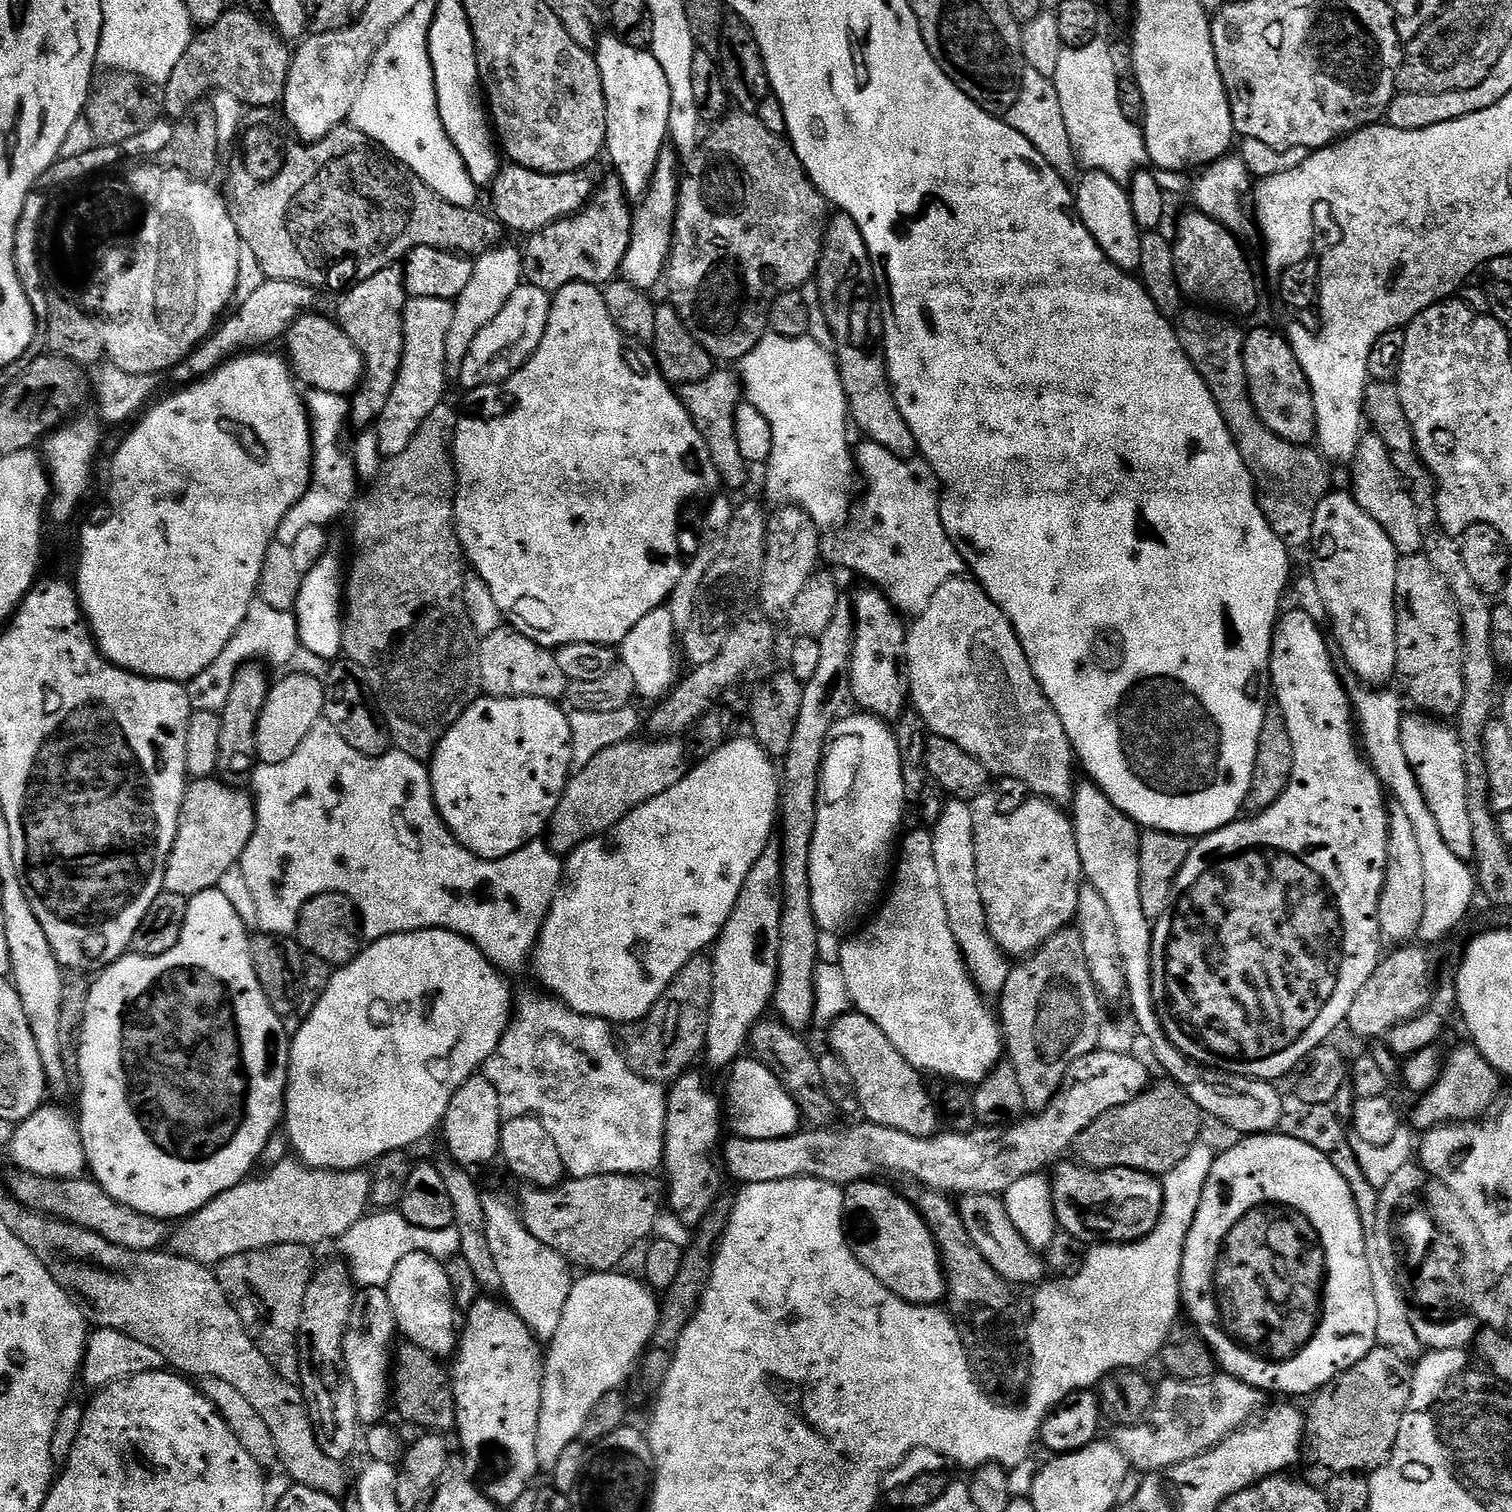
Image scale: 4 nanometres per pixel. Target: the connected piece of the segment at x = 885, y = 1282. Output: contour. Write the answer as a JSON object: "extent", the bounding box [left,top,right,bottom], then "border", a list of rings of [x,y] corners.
{"extent":[843,1178,946,1305],"border":[[[869,1178],[843,1189],[844,1236],[854,1258],[858,1258],[886,1290],[906,1303],[939,1305],[946,1296],[944,1266],[926,1222],[899,1191],[891,1192],[886,1185],[876,1183],[880,1182]]]}

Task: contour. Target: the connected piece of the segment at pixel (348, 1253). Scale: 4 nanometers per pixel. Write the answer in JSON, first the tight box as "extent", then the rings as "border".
{"extent":[338,1210,459,1289],"border":[[[376,1210],[364,1217],[345,1236],[341,1236],[338,1247],[343,1263],[348,1265],[352,1279],[360,1288],[387,1289],[390,1274],[394,1274],[394,1266],[406,1258],[406,1254],[424,1252],[436,1260],[447,1262],[453,1257],[459,1257],[459,1234],[454,1227],[442,1230],[422,1230],[410,1222],[398,1210]]]}

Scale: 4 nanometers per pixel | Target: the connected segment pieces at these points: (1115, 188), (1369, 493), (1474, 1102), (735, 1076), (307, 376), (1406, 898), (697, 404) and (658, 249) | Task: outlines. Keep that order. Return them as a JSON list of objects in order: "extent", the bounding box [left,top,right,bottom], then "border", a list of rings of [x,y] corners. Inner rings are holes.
[{"extent":[1074,171,1142,274],"border":[[[1089,171],[1075,185],[1074,212],[1082,227],[1090,230],[1097,248],[1102,249],[1106,258],[1114,262],[1114,266],[1118,266],[1129,274],[1139,269],[1142,262],[1142,242],[1140,241],[1142,231],[1135,222],[1129,189],[1125,185],[1119,184],[1104,172]]]},{"extent":[1350,430,1426,556],"border":[[[1368,430],[1363,433],[1358,442],[1358,450],[1354,454],[1350,465],[1352,471],[1352,485],[1350,491],[1356,497],[1358,506],[1386,530],[1390,542],[1394,542],[1400,556],[1419,556],[1424,550],[1426,530],[1418,524],[1418,513],[1415,509],[1411,489],[1402,474],[1394,468],[1390,460],[1390,453],[1382,438],[1375,432]]]},{"extent":[1411,1042,1500,1130],"border":[[[1465,1042],[1449,1056],[1447,1053],[1434,1086],[1417,1099],[1420,1101],[1412,1112],[1411,1127],[1416,1130],[1431,1130],[1453,1122],[1481,1119],[1489,1111],[1487,1108],[1492,1103],[1497,1103],[1496,1095],[1500,1092],[1500,1083],[1500,1073],[1488,1065],[1484,1055],[1475,1046]]]},{"extent":[724,1056,802,1141],"border":[[[742,1056],[728,1070],[728,1090],[724,1093],[724,1116],[730,1132],[751,1141],[792,1136],[799,1131],[802,1117],[797,1104],[776,1076],[755,1057]]]},{"extent":[286,314,364,396],"border":[[[309,314],[292,323],[286,343],[286,359],[295,379],[308,390],[326,390],[330,394],[348,396],[360,386],[364,376],[364,356],[358,354],[358,346],[342,331],[335,319]]]},{"extent":[1378,803,1426,946],"border":[[[1393,803],[1388,808],[1388,861],[1386,862],[1386,874],[1384,875],[1384,885],[1378,902],[1378,922],[1380,923],[1380,934],[1385,941],[1388,940],[1392,946],[1404,946],[1416,940],[1418,926],[1422,926],[1422,910],[1424,909],[1424,899],[1426,898],[1426,869],[1422,866],[1422,854],[1414,829],[1410,822],[1410,817],[1406,815],[1406,810],[1402,806]]]},{"extent":[678,370,750,488],"border":[[[714,370],[710,378],[702,378],[702,382],[681,384],[678,395],[686,410],[692,415],[696,429],[702,434],[706,446],[712,455],[716,473],[720,476],[720,484],[728,488],[740,488],[748,480],[750,465],[742,458],[738,450],[738,441],[735,434],[735,410],[742,400],[742,385],[740,377],[735,371],[720,372]]]},{"extent":[620,151,682,290],"border":[[[671,151],[661,152],[652,184],[635,209],[632,217],[632,241],[620,267],[623,280],[645,290],[652,290],[659,280],[661,283],[668,267],[668,258],[672,255],[672,241],[676,226],[676,200],[680,196],[682,164],[681,161],[680,164],[676,161],[677,153]]]}]

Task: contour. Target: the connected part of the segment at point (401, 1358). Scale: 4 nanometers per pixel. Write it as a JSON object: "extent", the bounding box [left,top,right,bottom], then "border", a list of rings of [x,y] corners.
{"extent":[390,1343,456,1434],"border":[[[401,1343],[395,1349],[390,1373],[390,1400],[397,1412],[408,1424],[417,1424],[420,1430],[448,1434],[456,1426],[456,1400],[452,1397],[449,1369],[443,1368],[437,1357],[431,1356],[417,1344]]]}

